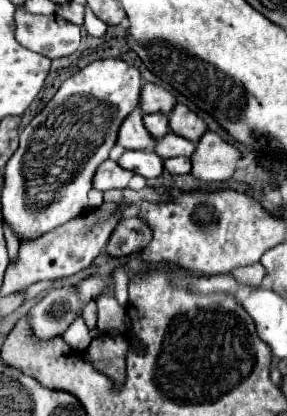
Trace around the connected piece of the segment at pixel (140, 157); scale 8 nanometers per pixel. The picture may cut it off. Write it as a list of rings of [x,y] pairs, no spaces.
[[[126,151],[120,161],[120,167],[130,169],[146,179],[156,179],[162,173],[162,159],[156,153],[146,153],[146,151]]]

